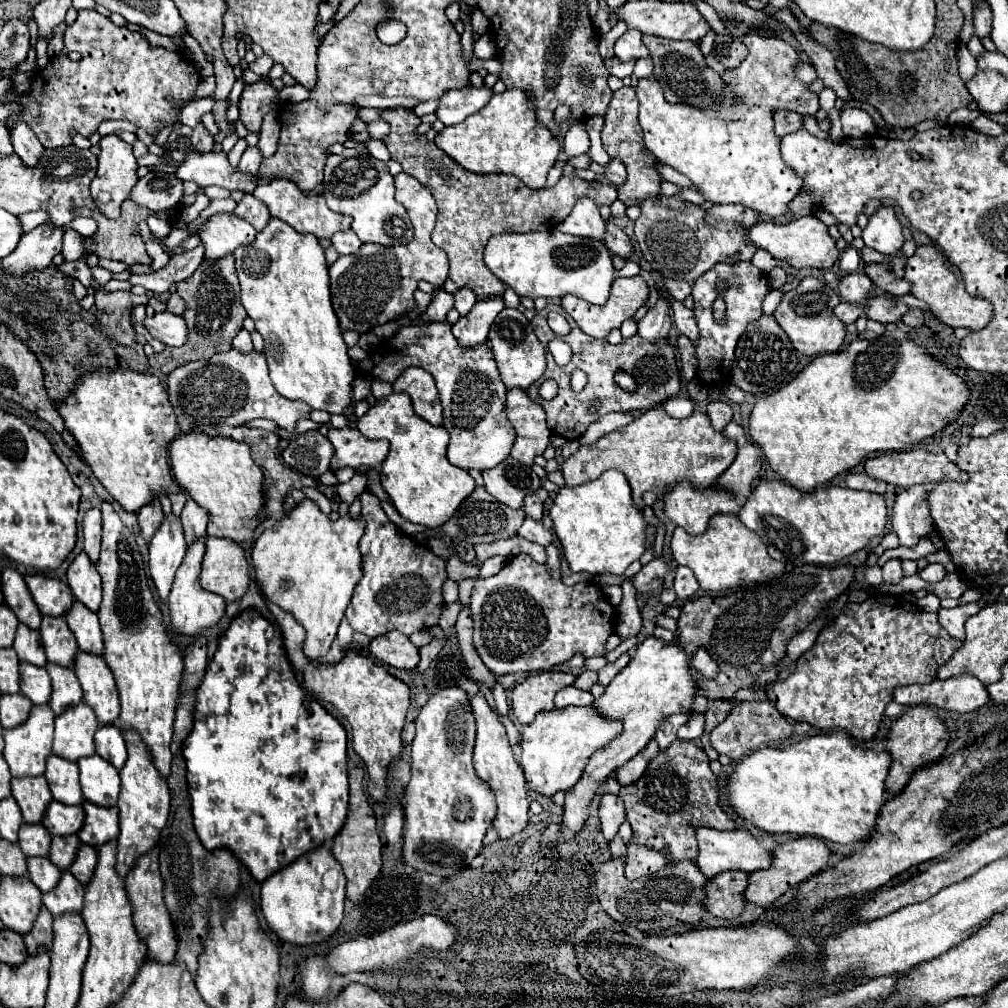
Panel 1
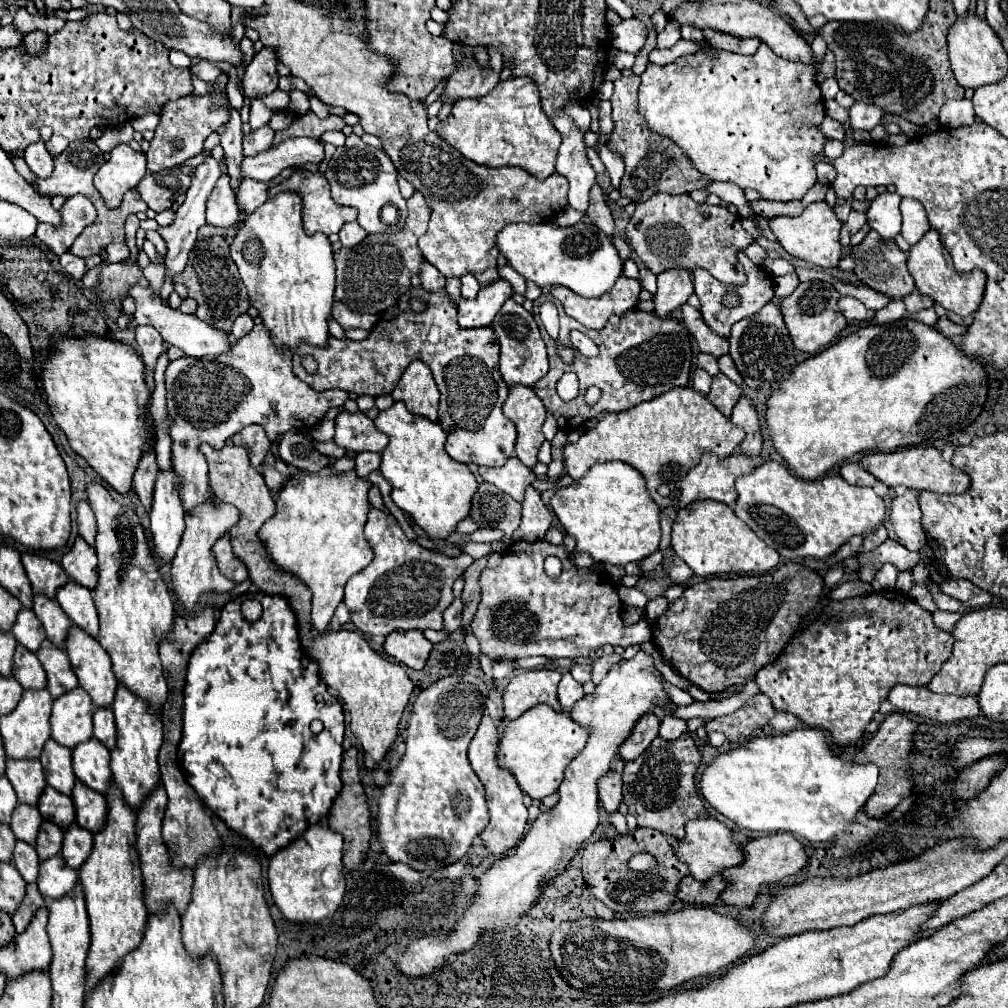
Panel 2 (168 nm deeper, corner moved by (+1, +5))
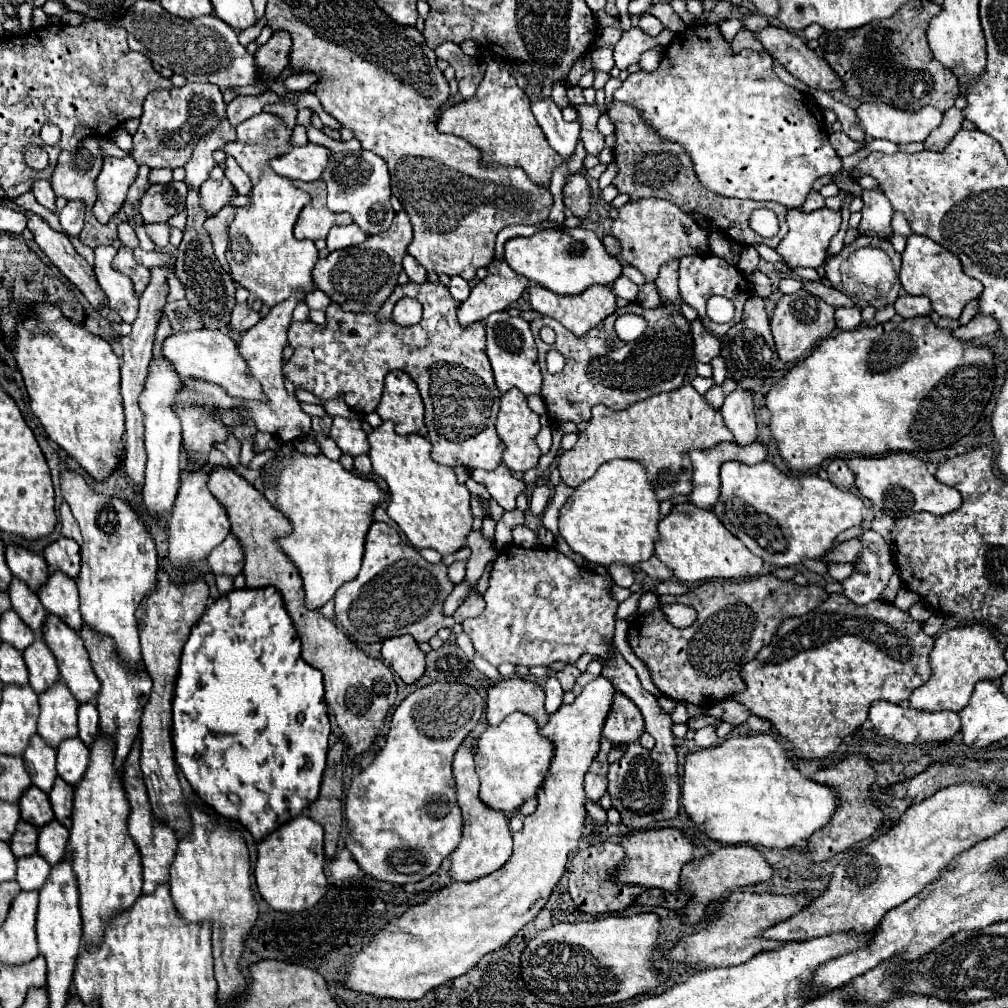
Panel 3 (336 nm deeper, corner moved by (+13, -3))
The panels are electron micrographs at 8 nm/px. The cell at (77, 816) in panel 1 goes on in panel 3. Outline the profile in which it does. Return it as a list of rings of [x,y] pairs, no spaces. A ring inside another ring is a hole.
[[[36,786],[28,788],[28,792],[20,798],[18,806],[20,806],[22,820],[36,828],[42,828],[54,820],[54,810],[48,800],[48,794],[40,792],[40,788],[36,788]]]

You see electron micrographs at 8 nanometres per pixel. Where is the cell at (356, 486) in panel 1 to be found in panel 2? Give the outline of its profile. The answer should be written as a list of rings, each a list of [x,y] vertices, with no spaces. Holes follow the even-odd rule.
[[[372,452],[358,454],[356,456],[356,474],[362,476],[362,478],[368,476],[370,472],[374,472],[374,470],[380,468],[380,460],[382,460],[380,454],[372,454]]]

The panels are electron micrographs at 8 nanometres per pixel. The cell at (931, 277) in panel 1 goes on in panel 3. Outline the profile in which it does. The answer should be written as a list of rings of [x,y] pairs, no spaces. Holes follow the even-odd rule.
[[[912,234],[908,238],[906,250],[902,252],[900,282],[908,294],[928,296],[932,302],[932,310],[938,312],[942,318],[952,318],[952,320],[958,320],[964,306],[970,300],[976,300],[982,292],[982,284],[962,272],[962,264],[952,252],[948,252],[934,240],[920,234]]]

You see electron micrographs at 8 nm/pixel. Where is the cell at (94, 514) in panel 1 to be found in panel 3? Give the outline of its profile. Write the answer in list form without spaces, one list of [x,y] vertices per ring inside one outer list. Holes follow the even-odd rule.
[[[62,502],[62,506],[60,506],[60,518],[62,518],[62,536],[64,538],[72,538],[78,544],[82,544],[82,534],[80,534],[78,522],[72,516],[72,512],[70,512],[70,508],[68,508],[66,502]]]

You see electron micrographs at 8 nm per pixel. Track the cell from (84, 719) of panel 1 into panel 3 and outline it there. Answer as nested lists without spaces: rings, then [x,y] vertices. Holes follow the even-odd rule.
[[[64,682],[54,684],[48,692],[40,694],[40,716],[38,716],[38,734],[52,748],[66,738],[78,736],[78,702],[68,692]]]

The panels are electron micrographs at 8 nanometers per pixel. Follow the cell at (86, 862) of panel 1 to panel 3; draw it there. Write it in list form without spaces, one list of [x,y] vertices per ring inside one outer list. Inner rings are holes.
[[[52,820],[52,824],[40,828],[38,854],[50,866],[56,866],[56,864],[60,864],[66,858],[68,840],[70,840],[70,832],[58,820]]]

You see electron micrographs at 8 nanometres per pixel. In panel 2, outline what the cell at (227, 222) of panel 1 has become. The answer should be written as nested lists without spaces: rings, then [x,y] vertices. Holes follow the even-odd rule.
[[[228,174],[220,176],[220,180],[216,182],[212,194],[208,196],[206,222],[212,224],[212,226],[224,226],[224,228],[238,222],[236,196],[230,188],[230,176]]]

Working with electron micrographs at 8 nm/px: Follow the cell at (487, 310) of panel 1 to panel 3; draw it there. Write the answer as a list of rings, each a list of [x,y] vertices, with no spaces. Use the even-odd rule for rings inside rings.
[[[492,260],[488,266],[488,276],[472,288],[468,300],[462,302],[456,310],[460,326],[466,328],[474,322],[482,322],[496,310],[506,310],[520,298],[526,286],[528,280],[512,272],[506,262]]]

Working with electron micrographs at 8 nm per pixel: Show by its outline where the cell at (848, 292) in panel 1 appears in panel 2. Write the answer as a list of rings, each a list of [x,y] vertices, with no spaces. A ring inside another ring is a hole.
[[[824,200],[810,204],[800,216],[778,216],[770,220],[770,228],[776,234],[782,248],[800,260],[806,260],[820,268],[836,268],[838,254],[840,254],[840,228],[842,222],[838,220],[832,206],[828,206]]]

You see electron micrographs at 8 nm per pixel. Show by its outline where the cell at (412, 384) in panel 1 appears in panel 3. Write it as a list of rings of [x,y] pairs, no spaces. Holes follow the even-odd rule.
[[[394,370],[386,376],[384,394],[376,412],[382,420],[392,420],[398,434],[426,436],[422,396],[416,382],[402,370]]]

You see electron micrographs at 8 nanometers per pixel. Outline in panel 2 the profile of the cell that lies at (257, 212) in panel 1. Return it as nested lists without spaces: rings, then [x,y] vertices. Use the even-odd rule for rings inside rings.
[[[244,180],[238,192],[238,200],[240,206],[250,214],[254,212],[258,206],[262,206],[268,198],[268,186],[264,182],[258,180]]]

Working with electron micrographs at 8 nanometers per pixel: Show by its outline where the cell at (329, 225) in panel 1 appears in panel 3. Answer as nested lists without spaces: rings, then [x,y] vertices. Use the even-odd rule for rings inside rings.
[[[292,180],[292,184],[304,192],[310,194],[312,202],[306,204],[296,220],[294,226],[294,236],[298,240],[308,238],[308,240],[320,240],[326,238],[328,230],[336,224],[352,224],[352,218],[348,214],[334,214],[326,208],[326,188],[322,180],[316,182],[300,182]]]

